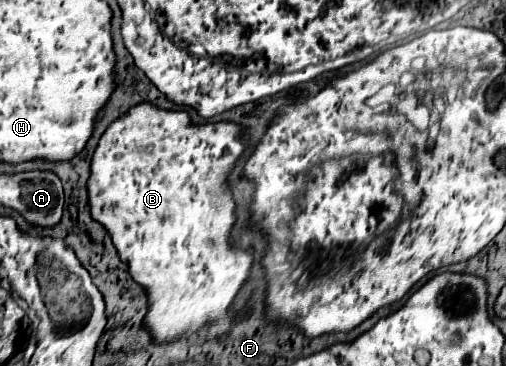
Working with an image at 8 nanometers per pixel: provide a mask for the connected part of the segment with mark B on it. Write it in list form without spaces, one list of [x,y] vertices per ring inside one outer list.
[[[139,104],[131,108],[127,116],[111,122],[97,144],[87,184],[91,214],[107,226],[135,282],[147,288],[149,312],[145,316],[145,328],[159,342],[171,340],[177,334],[193,334],[203,324],[209,324],[209,338],[223,336],[233,328],[235,318],[227,314],[227,308],[254,265],[251,252],[229,248],[235,204],[225,194],[223,182],[241,152],[243,144],[235,124],[219,122],[191,126],[187,112],[159,110],[151,104]]]

